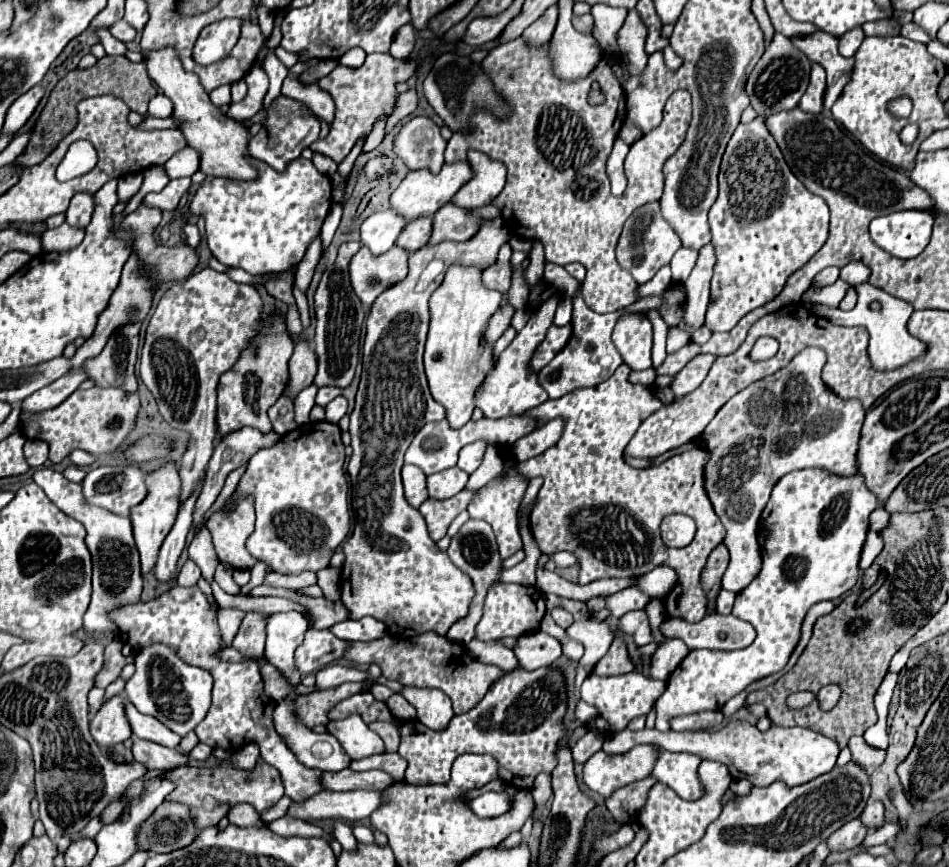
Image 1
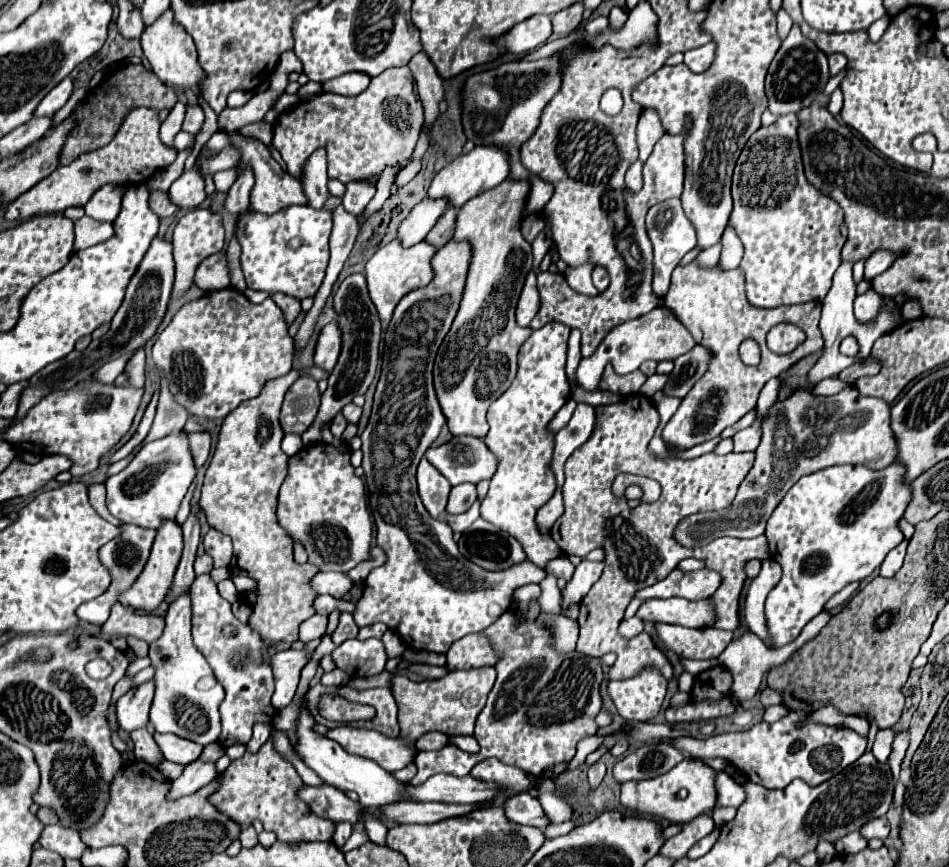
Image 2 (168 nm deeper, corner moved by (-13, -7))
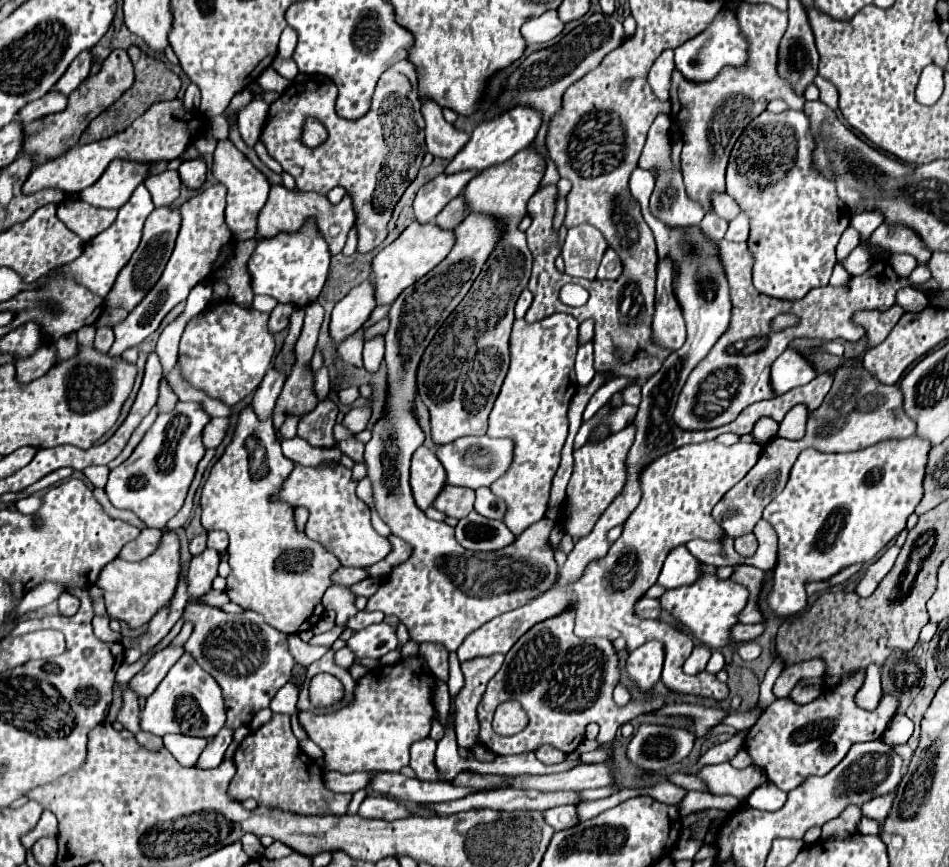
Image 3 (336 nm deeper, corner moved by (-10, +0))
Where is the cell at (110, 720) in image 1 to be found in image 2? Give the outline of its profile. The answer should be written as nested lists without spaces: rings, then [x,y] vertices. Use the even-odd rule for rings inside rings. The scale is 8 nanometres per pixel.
[[[149,680],[139,686],[131,686],[131,690],[119,698],[117,702],[117,720],[121,730],[127,734],[135,728],[145,728],[149,722],[149,708],[155,694],[155,682]]]

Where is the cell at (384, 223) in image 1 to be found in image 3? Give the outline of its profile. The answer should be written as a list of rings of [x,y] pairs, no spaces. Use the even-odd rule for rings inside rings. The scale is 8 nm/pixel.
[[[462,171],[462,173],[454,173],[454,175],[438,175],[436,179],[428,181],[418,191],[414,205],[412,205],[416,221],[422,225],[434,221],[434,217],[444,209],[444,205],[464,191],[466,183],[472,177],[474,175],[470,171]]]

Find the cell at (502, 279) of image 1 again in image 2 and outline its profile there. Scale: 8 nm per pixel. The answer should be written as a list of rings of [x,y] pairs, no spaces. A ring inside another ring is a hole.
[[[529,272],[519,304],[517,304],[517,322],[521,326],[529,326],[529,322],[533,320],[533,316],[539,312],[539,290],[535,286],[535,274]]]

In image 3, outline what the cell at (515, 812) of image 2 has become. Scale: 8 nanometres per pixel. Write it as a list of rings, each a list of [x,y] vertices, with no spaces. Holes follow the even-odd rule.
[[[560,805],[560,807],[546,809],[542,813],[544,813],[544,821],[552,825],[556,831],[576,825],[576,805]]]

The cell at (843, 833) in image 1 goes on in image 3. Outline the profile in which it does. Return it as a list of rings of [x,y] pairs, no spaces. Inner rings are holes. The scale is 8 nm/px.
[[[894,793],[884,795],[884,797],[876,797],[876,799],[872,799],[872,801],[868,801],[868,803],[862,805],[862,815],[868,817],[868,819],[878,821],[882,825],[886,821],[888,813],[890,813],[892,801],[894,801]]]

